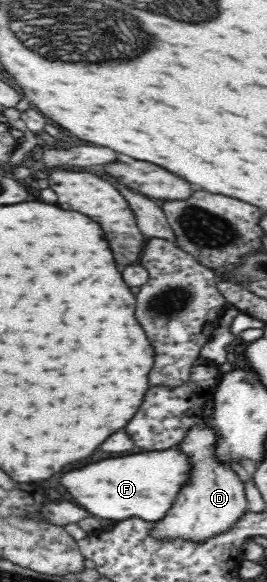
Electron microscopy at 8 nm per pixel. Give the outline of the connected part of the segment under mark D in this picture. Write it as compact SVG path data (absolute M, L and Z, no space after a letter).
M200 420L185 434L177 444L185 452L191 469L189 479L177 492L170 510L162 520L154 523L150 535L156 539L184 539L194 543L205 543L213 536L222 535L248 510L248 501L244 493L244 483L231 467L216 461L214 457L214 429Z

